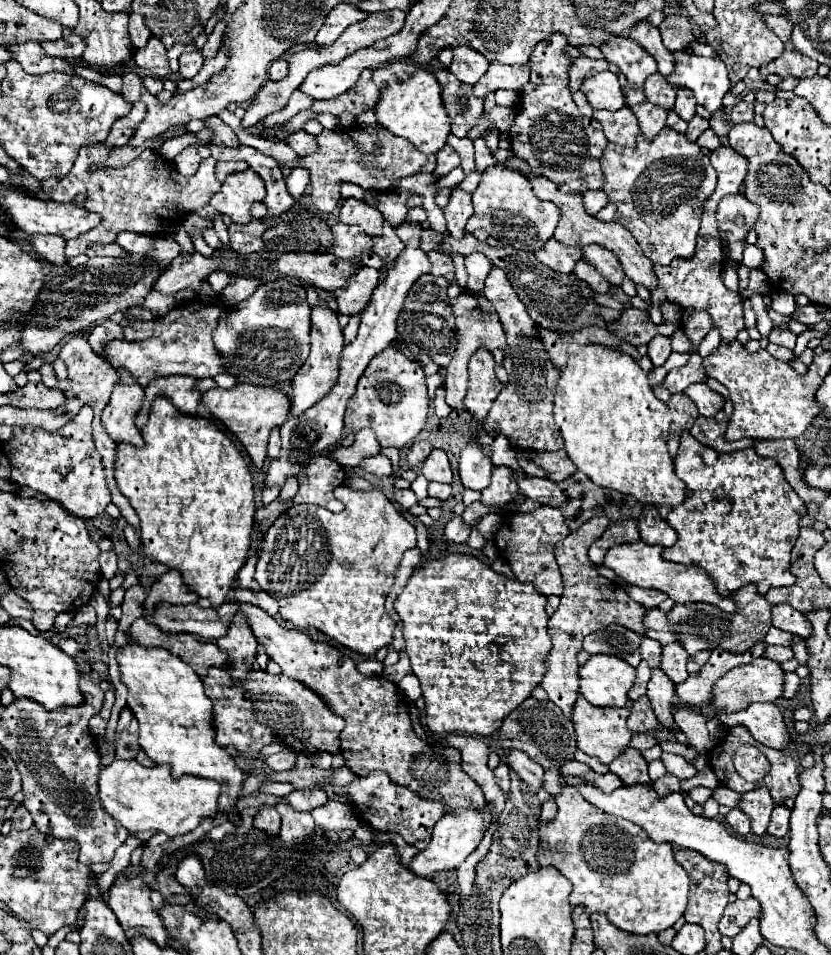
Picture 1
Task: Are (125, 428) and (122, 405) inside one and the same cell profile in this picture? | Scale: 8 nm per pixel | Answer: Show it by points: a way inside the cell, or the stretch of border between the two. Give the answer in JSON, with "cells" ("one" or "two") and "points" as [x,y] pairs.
{"cells":"one","points":[[126,417]]}

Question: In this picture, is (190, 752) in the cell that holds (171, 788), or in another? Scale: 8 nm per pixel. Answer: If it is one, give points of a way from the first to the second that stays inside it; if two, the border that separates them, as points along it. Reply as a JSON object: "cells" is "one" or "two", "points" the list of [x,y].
{"cells":"two","points":[[156,766],[169,765],[173,779],[180,780],[184,776],[193,776],[218,781],[220,785],[219,814]]}

